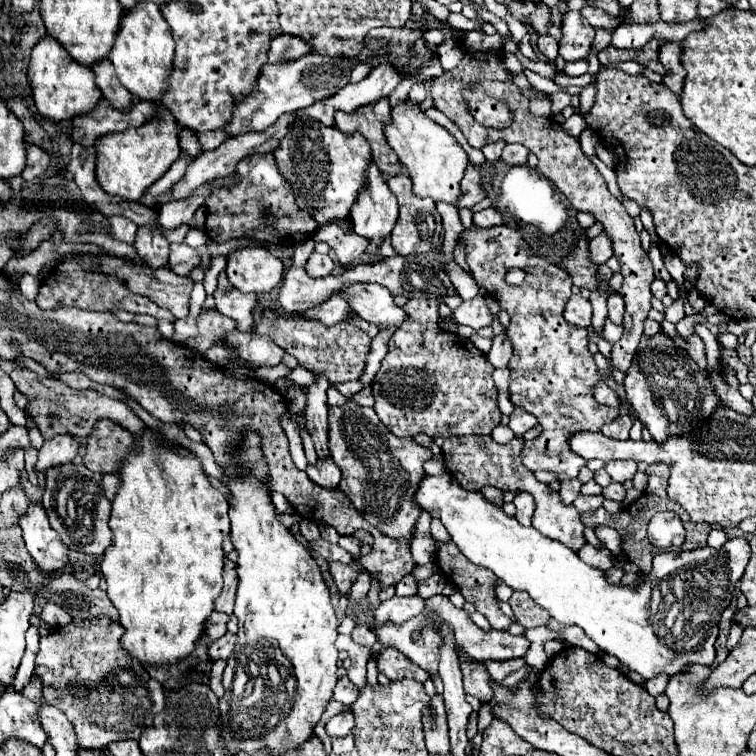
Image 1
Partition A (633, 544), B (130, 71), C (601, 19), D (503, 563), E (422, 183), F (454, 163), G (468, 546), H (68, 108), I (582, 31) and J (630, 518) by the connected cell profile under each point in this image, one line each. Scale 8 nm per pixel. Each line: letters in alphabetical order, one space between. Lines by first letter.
A J
B
C
D G
E F
H
I

